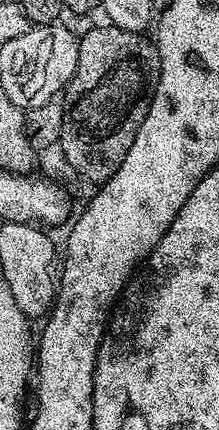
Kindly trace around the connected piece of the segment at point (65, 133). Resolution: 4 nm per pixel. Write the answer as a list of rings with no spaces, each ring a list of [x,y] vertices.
[[[111,24],[103,25],[79,35],[76,71],[62,94],[62,132],[58,143],[58,150],[64,153],[69,168],[95,184],[108,182],[114,172],[122,168],[122,160],[126,160],[126,152],[130,152],[130,144],[134,144],[142,120],[146,120],[156,85],[160,83],[160,57],[153,39]]]

